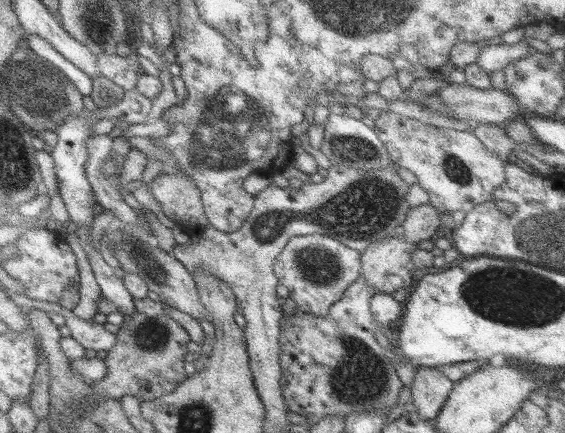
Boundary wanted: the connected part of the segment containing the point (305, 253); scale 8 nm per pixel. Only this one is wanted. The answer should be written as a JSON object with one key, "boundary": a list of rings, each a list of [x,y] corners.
{"boundary":[[[320,234],[294,236],[274,258],[272,271],[278,284],[287,288],[296,311],[322,318],[329,306],[359,278],[360,253]]]}

